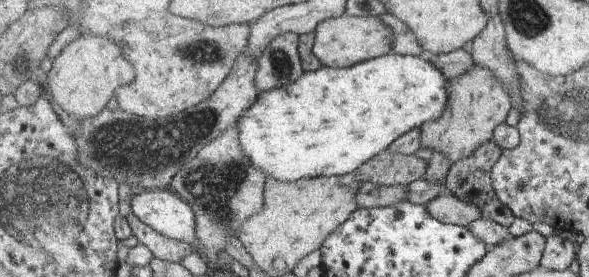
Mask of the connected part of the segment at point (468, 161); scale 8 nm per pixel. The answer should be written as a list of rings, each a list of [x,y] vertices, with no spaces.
[[[494,140],[482,144],[471,156],[458,160],[452,165],[446,181],[446,192],[451,192],[463,200],[476,204],[484,214],[483,218],[494,220],[504,227],[510,227],[516,219],[514,212],[498,197],[492,171],[497,161],[501,158],[502,149]]]

